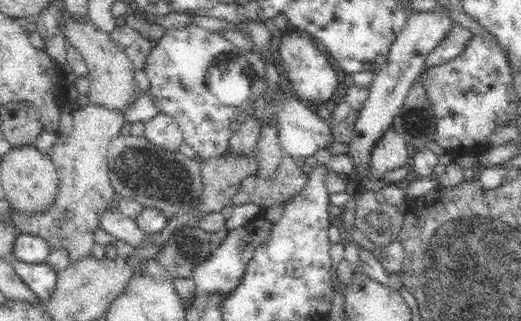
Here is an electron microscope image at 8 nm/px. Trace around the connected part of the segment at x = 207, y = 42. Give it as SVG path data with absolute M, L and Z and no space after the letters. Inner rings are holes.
M193 23L181 29L168 29L166 35L162 39L158 39L154 49L150 51L145 59L144 73L149 79L150 94L155 100L160 112L169 115L181 129L183 140L194 149L196 155L200 158L211 158L215 155L222 155L228 150L229 138L232 131L230 124L240 113L240 107L246 101L242 101L240 105L226 105L210 92L207 88L208 79L214 73L214 77L224 75L226 71L230 75L246 75L248 77L248 93L251 89L251 77L262 75L264 73L264 62L258 52L252 51L252 63L258 65L258 71L253 72L252 64L250 64L244 55L238 55L240 50L228 43L218 32L211 32L205 28L199 27Z

